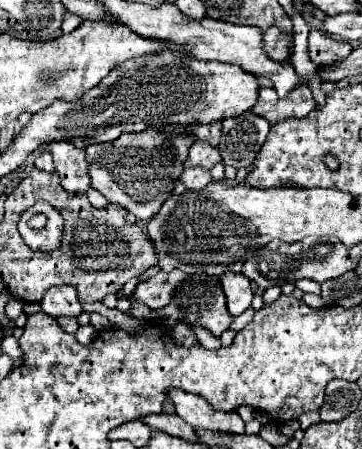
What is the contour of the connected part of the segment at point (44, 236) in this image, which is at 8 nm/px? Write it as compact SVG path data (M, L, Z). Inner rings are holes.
M36 201L32 207L28 207L20 221L18 222L18 231L24 240L24 243L34 249L34 251L54 251L60 247L60 241L62 241L62 227L64 227L64 221L60 217L60 213L48 205L46 201ZM36 213L44 213L48 217L48 223L44 229L36 231L36 229L30 229L28 227L28 219Z

